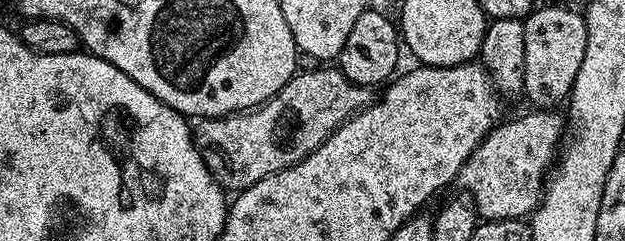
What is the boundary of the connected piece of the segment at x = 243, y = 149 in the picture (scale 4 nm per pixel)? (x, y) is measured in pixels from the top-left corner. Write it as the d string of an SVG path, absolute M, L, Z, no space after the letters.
M319 65L312 71L297 70L275 97L261 107L222 118L197 120L193 139L204 151L204 163L221 188L239 193L262 177L300 163L347 119L373 102L373 88L359 87L340 71L339 66Z

